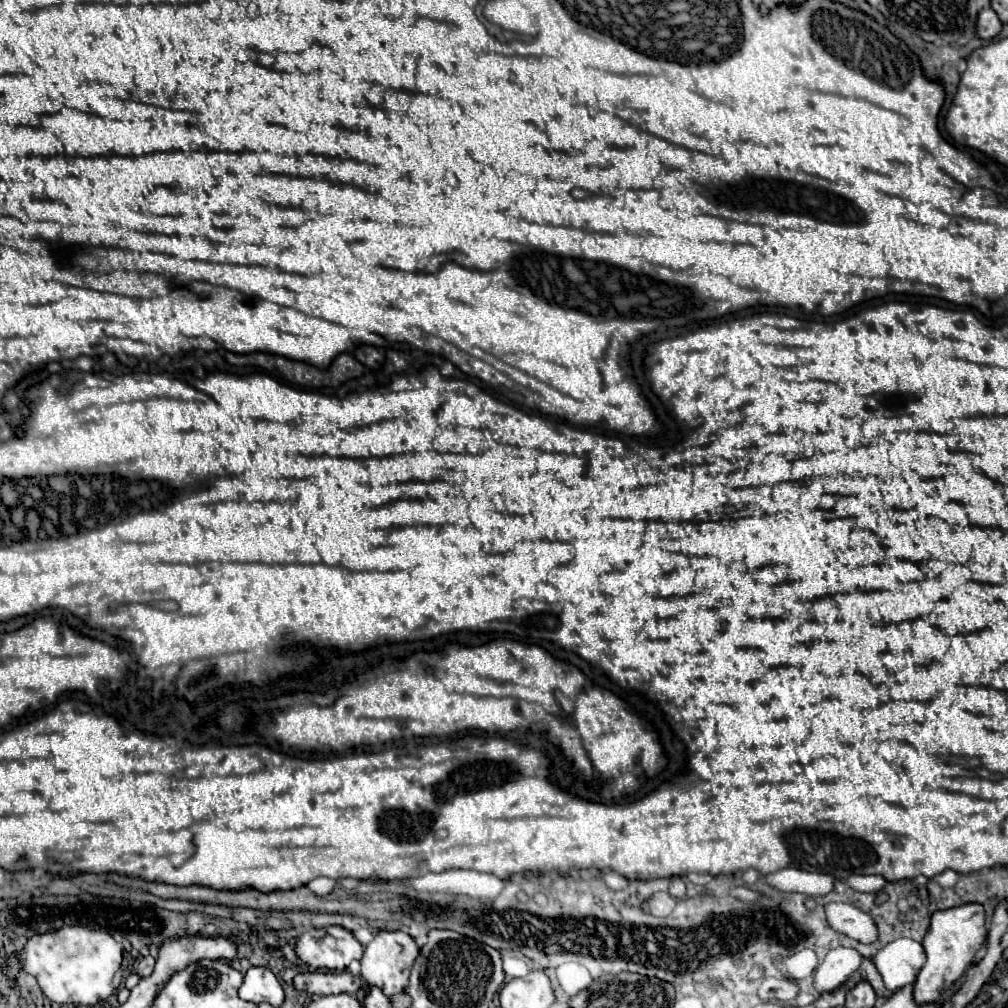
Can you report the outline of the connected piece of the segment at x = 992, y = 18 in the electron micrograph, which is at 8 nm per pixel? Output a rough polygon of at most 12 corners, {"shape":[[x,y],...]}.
{"shape":[[991,8],[977,16],[977,36],[991,40],[1001,30],[1001,20]]}

